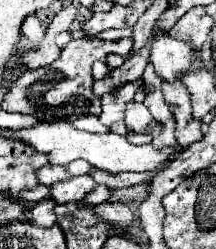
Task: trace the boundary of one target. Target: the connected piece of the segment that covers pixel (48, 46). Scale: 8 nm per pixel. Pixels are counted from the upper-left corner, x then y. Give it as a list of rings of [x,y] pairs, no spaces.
[[[56,16],[52,22],[50,22],[50,26],[48,26],[48,30],[46,30],[46,36],[44,36],[44,40],[42,40],[42,44],[36,48],[36,50],[24,50],[22,52],[22,56],[20,56],[20,64],[24,64],[24,66],[28,66],[28,68],[42,68],[42,66],[48,66],[52,60],[56,60],[58,58],[58,46],[56,46],[56,42],[54,42],[54,38],[56,38],[56,34],[60,32],[60,26],[58,24],[62,24],[62,22],[58,22],[58,18],[60,16]]]

